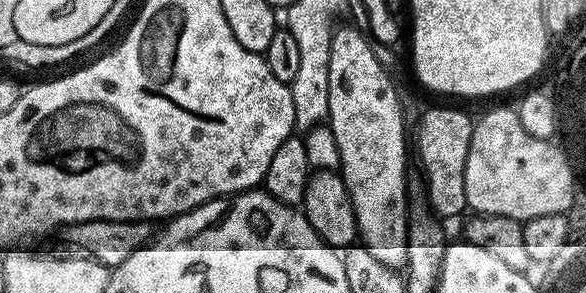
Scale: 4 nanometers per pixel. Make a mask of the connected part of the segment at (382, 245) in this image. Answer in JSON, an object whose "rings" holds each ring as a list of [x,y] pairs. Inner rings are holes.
{"rings":[[[354,27],[336,28],[331,35],[331,46],[329,47],[329,126],[333,135],[336,137],[337,150],[340,151],[340,163],[338,172],[343,174],[343,182],[349,191],[349,199],[353,203],[353,211],[357,219],[359,237],[362,244],[370,249],[371,253],[377,257],[380,263],[390,269],[402,270],[407,263],[407,227],[409,224],[409,196],[407,197],[407,153],[409,157],[409,133],[403,130],[403,109],[399,106],[399,95],[391,83],[391,77],[386,66],[377,61],[373,50],[370,47],[371,41],[366,32]]]}

